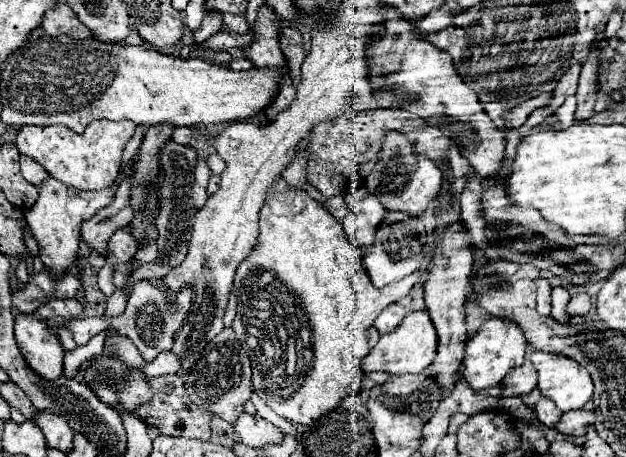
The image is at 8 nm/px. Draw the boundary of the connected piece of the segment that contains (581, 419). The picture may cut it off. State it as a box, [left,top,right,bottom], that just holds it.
[555,410,597,436]

